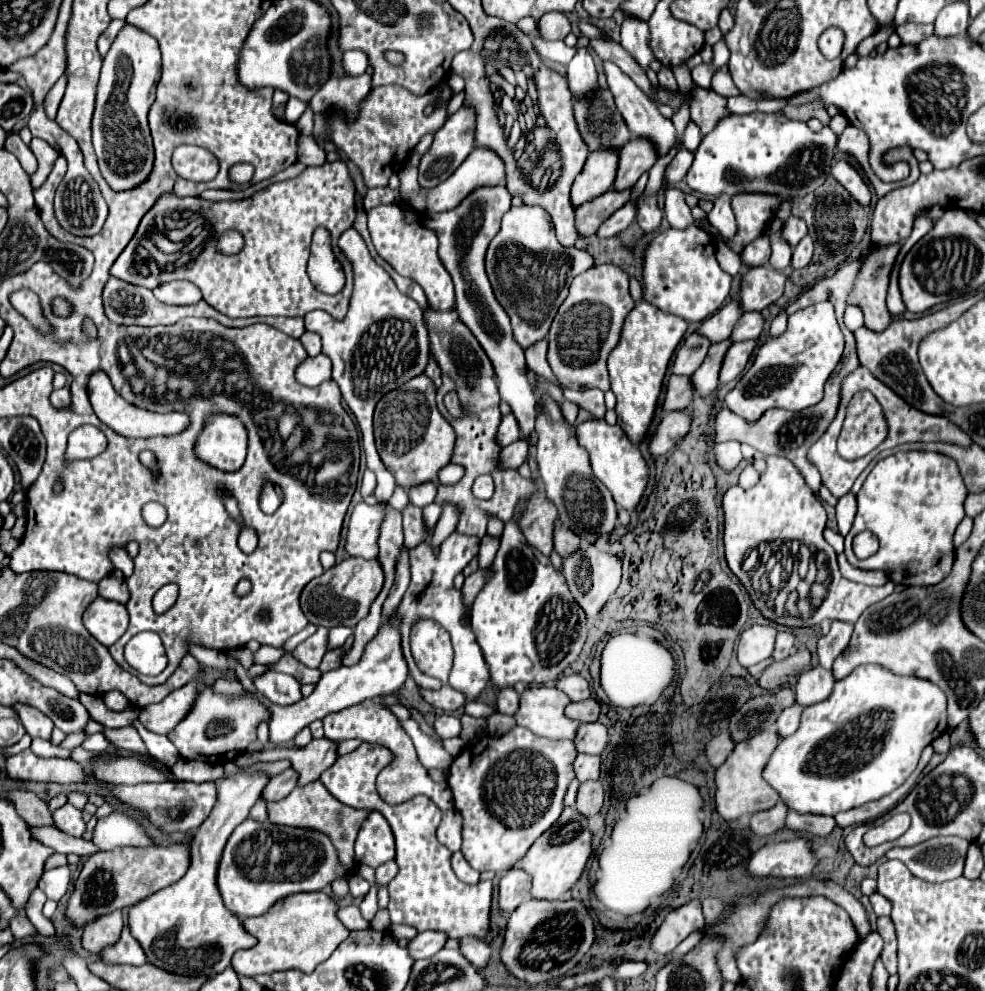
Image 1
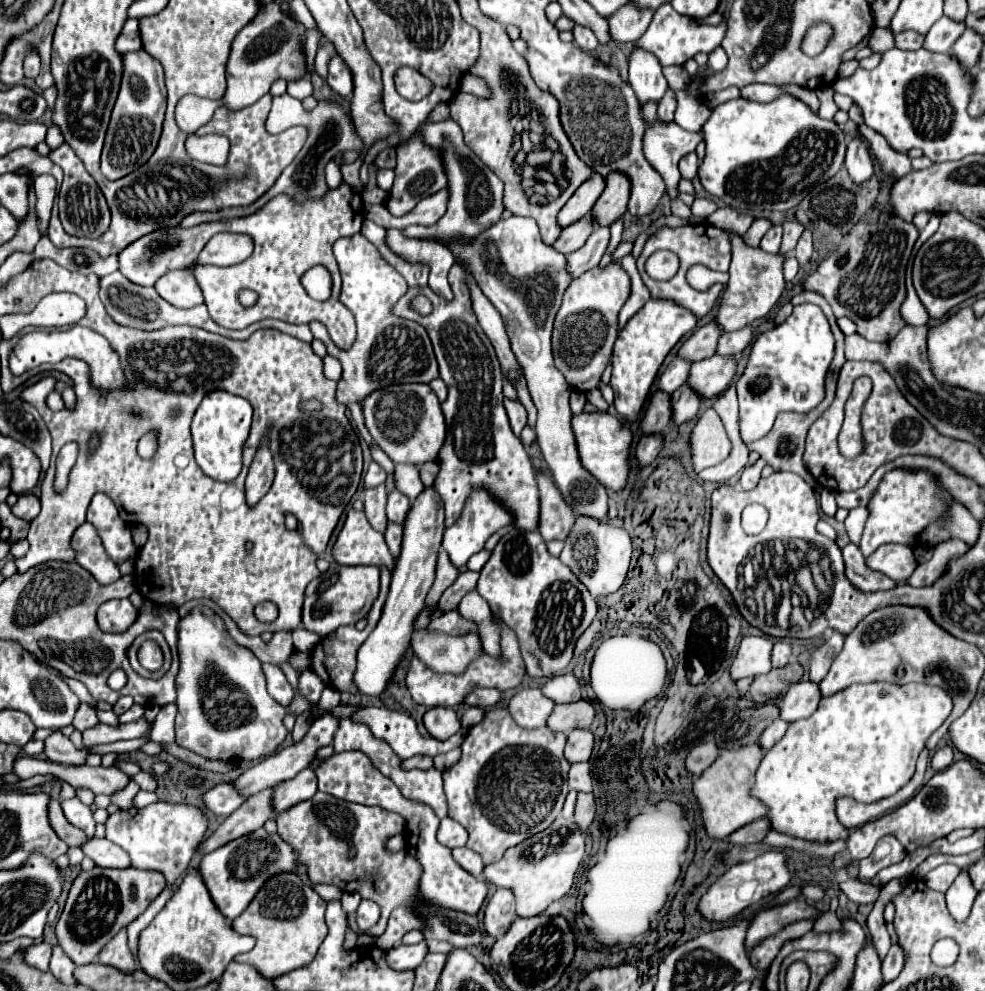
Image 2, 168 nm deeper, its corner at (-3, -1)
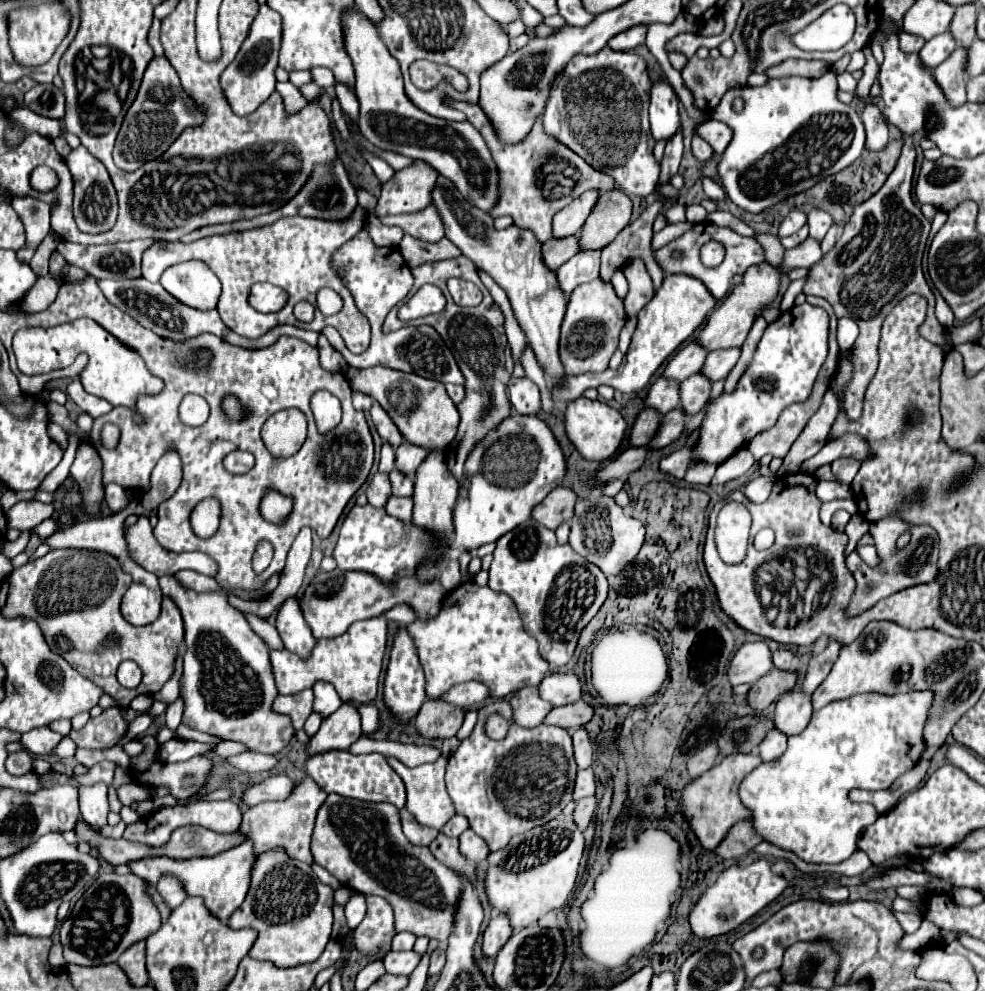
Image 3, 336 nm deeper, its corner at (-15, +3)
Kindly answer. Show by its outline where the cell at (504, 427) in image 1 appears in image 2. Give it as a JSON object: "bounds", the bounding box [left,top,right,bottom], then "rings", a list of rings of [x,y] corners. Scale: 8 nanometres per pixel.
{"bounds":[504,397,526,437],"rings":[[[504,397],[504,407],[506,407],[506,411],[508,411],[512,431],[516,433],[516,437],[520,437],[520,431],[522,431],[522,427],[526,425],[526,409],[524,409],[524,405],[522,405],[518,399],[512,401],[512,399],[506,399],[506,397]]]}

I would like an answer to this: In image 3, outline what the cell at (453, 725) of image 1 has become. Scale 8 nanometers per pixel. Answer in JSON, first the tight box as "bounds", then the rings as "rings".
{"bounds":[416,701,464,737],"rings":[[[426,701],[416,715],[416,727],[426,737],[454,737],[464,721],[464,711],[444,701]]]}

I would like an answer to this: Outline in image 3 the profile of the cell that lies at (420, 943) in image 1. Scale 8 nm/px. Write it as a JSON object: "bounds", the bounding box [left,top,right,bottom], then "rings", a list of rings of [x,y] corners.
{"bounds":[384,949,420,975],"rings":[[[414,949],[412,951],[388,951],[384,955],[384,967],[388,973],[394,973],[394,975],[410,975],[416,965],[420,963],[420,957]]]}

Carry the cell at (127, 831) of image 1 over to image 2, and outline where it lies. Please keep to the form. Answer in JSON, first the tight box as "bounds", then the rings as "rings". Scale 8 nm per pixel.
{"bounds":[106,803,208,953],"rings":[[[152,803],[144,809],[130,809],[130,811],[116,811],[106,821],[106,839],[120,845],[130,857],[132,867],[146,869],[146,871],[158,871],[164,873],[166,887],[164,891],[150,903],[148,911],[140,915],[132,925],[128,925],[128,945],[132,953],[136,953],[136,941],[144,927],[150,925],[150,921],[156,917],[156,913],[168,903],[168,899],[174,895],[174,881],[180,879],[194,855],[194,847],[202,841],[204,833],[208,829],[208,817],[204,811],[196,805],[174,805],[174,803]]]}

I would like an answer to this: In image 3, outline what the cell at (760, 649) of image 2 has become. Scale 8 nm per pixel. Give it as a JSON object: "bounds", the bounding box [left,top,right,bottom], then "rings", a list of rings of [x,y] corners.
{"bounds":[728,641,772,685],"rings":[[[764,641],[744,643],[728,669],[728,679],[732,685],[738,683],[756,683],[760,677],[772,671],[772,651]]]}

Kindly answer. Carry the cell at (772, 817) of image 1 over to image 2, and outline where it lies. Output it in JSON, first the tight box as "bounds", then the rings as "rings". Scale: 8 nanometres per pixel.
{"bounds":[728,819,770,845],"rings":[[[758,819],[758,821],[752,821],[740,829],[736,829],[732,835],[728,835],[728,841],[732,841],[734,845],[754,845],[754,843],[760,843],[766,833],[770,831],[770,825],[766,819]]]}

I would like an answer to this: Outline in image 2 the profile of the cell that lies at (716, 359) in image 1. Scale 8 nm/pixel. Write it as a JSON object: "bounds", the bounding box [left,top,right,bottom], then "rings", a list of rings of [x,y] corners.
{"bounds":[670,385,702,425],"rings":[[[686,385],[674,391],[670,397],[672,425],[682,425],[684,421],[690,421],[698,413],[700,403],[702,403],[702,397],[696,397],[696,393],[692,393],[692,389],[686,389]]]}

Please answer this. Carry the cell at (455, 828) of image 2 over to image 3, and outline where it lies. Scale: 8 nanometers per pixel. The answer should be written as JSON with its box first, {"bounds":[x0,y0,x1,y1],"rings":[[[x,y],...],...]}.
{"bounds":[442,815,470,837],"rings":[[[454,815],[454,817],[442,827],[442,831],[444,831],[448,837],[460,837],[460,833],[464,833],[468,827],[470,827],[470,825],[468,825],[468,819],[466,819],[466,817]]]}

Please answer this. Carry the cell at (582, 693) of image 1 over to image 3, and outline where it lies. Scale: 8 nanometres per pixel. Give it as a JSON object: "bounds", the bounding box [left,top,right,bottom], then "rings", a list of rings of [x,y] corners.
{"bounds":[540,673,582,707],"rings":[[[550,673],[540,683],[540,697],[554,707],[582,699],[582,685],[576,673]]]}

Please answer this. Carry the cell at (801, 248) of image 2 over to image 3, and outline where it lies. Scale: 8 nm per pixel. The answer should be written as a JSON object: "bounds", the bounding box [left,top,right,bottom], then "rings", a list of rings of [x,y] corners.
{"bounds":[808,209,832,241],"rings":[[[814,209],[810,211],[808,215],[808,227],[810,227],[810,237],[816,239],[816,241],[822,241],[826,231],[830,229],[832,225],[832,217],[826,213],[826,211],[820,211],[820,209]]]}

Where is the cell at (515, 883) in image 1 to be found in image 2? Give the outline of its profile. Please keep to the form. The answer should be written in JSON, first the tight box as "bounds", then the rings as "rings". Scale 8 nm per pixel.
{"bounds":[484,889,516,937],"rings":[[[498,889],[486,905],[484,931],[492,937],[502,937],[514,919],[516,919],[516,909],[512,893],[508,893],[508,889]]]}

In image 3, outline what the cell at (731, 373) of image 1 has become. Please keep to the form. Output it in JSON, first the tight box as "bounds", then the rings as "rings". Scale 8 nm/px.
{"bounds":[680,373,712,415],"rings":[[[694,373],[692,377],[688,377],[688,381],[680,383],[682,409],[686,415],[694,415],[704,407],[710,397],[710,387],[712,381],[708,381],[708,377],[702,377],[702,373]]]}

